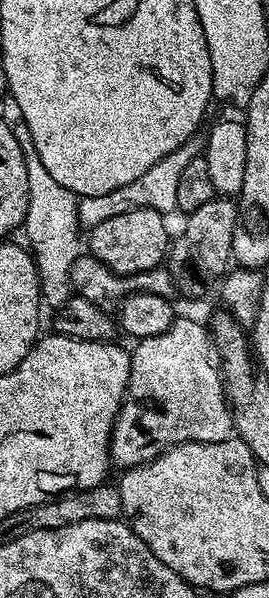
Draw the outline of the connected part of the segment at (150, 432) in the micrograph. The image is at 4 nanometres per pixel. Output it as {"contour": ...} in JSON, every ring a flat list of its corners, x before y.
{"contour":[[179,316,160,335,143,337,130,353,130,374,126,395,118,408,118,418,114,420,114,430,110,436,110,459,119,470,134,469,152,458,158,457,166,449,183,445,189,441,196,443,220,443,227,441,234,433,234,416,230,413,230,403,226,399,226,387,216,364,214,346,210,340,210,330,205,324,190,317]]}

